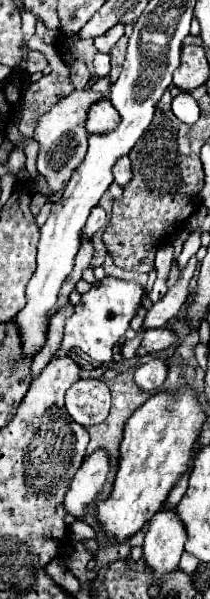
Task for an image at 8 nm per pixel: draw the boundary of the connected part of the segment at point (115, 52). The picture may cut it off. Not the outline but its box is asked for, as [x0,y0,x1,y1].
[110,37,128,81]

